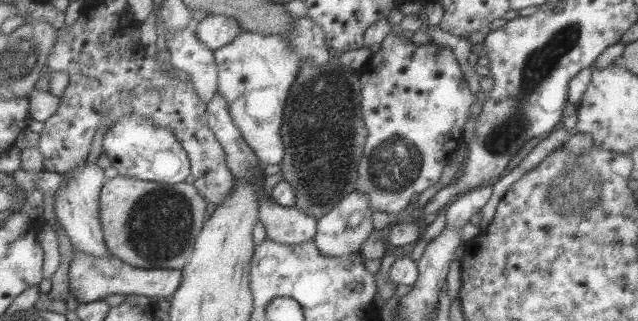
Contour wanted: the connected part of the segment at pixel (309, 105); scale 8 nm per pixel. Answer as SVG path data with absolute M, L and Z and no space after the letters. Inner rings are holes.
M335 53L323 65L310 59L304 61L290 89L281 130L286 142L282 175L296 188L296 207L318 220L335 210L356 189L360 161L369 137L363 119L362 89L361 71L343 64Z

